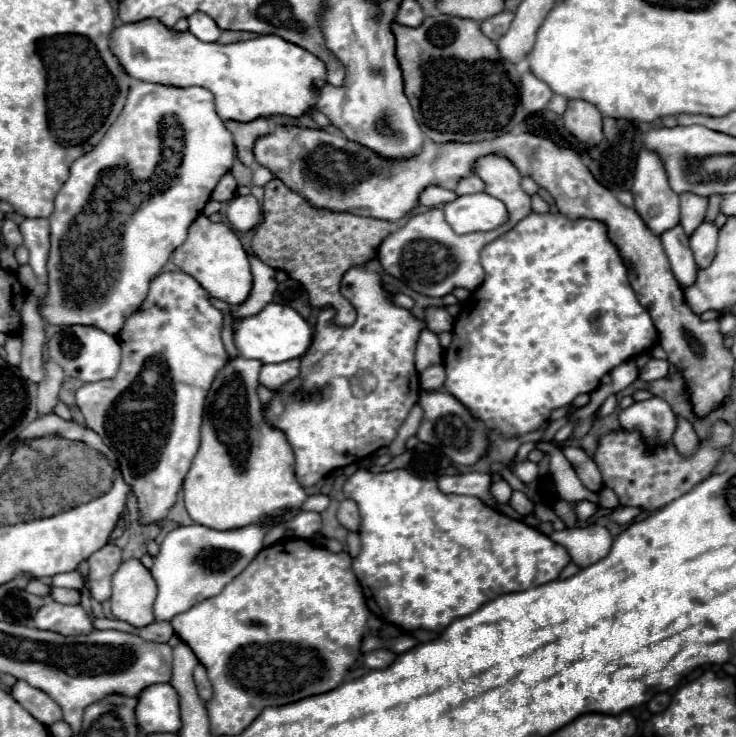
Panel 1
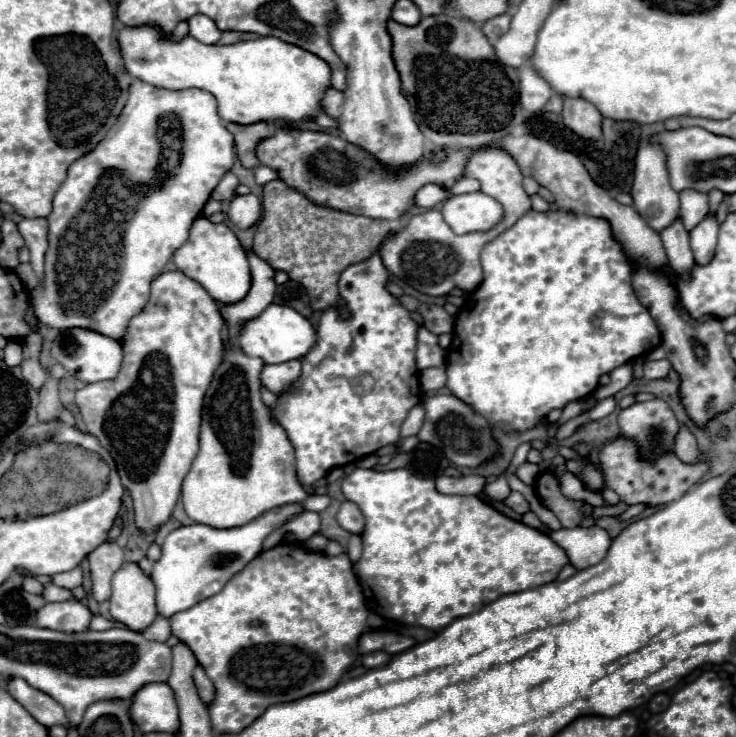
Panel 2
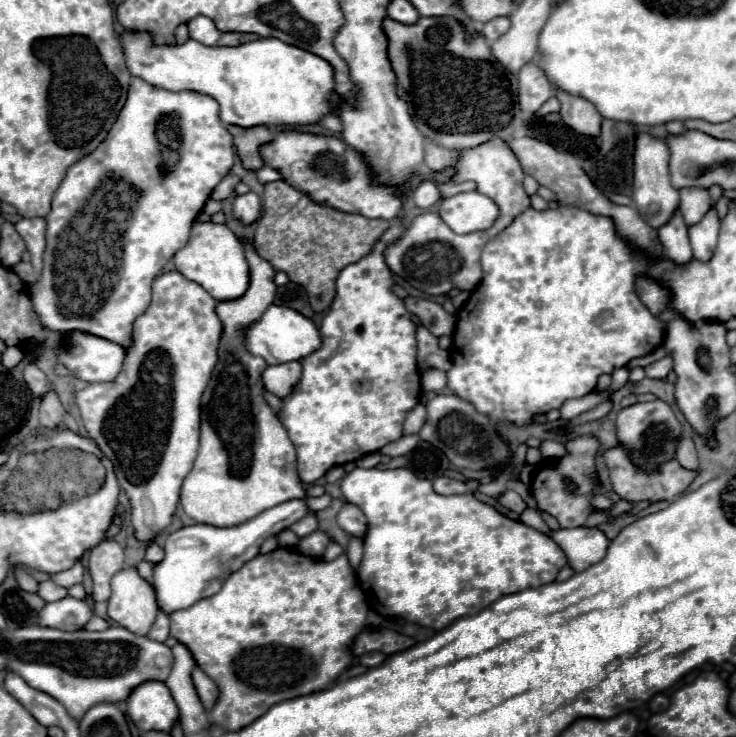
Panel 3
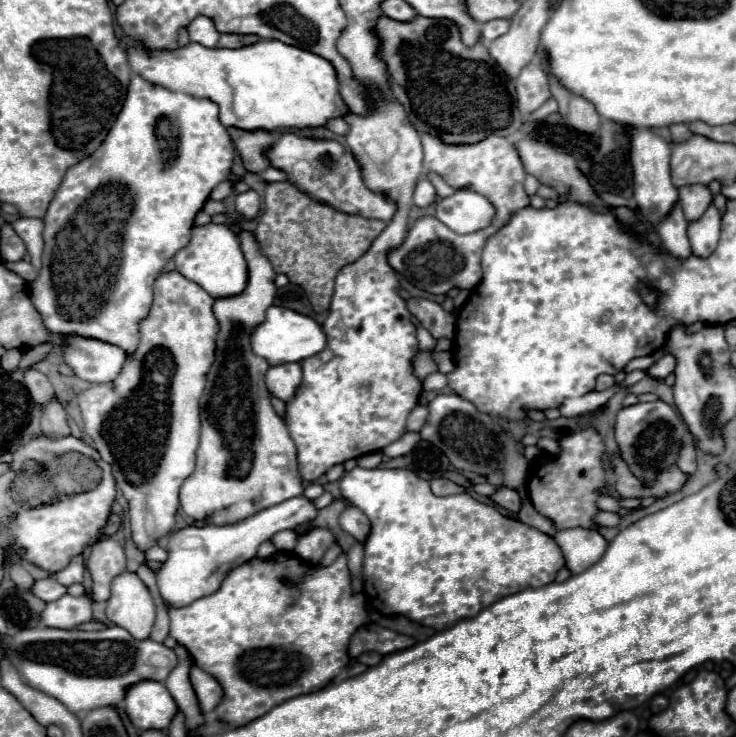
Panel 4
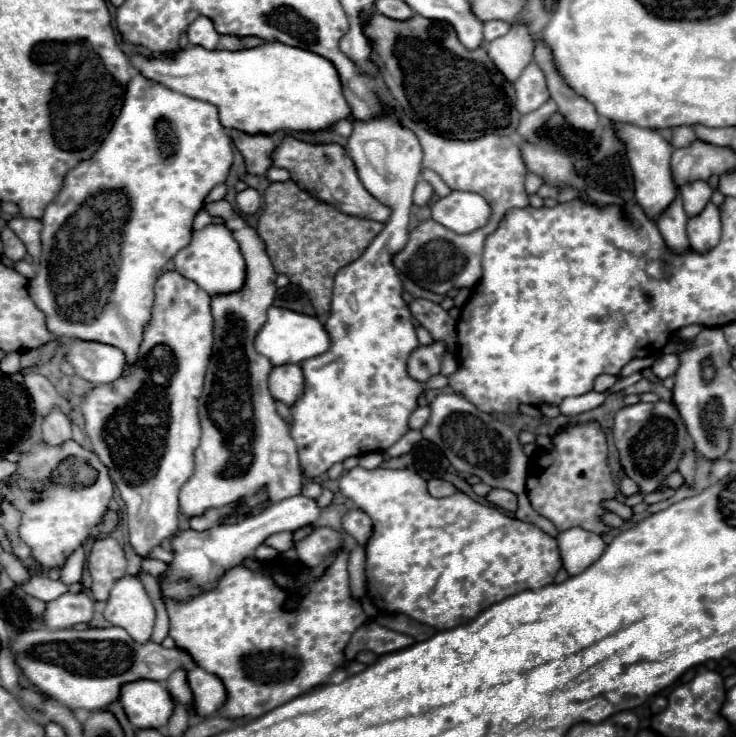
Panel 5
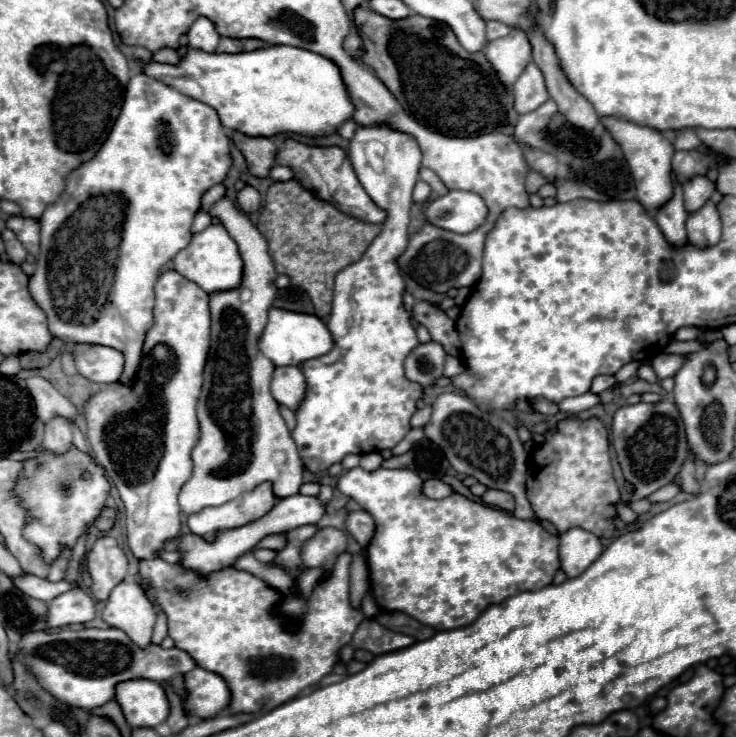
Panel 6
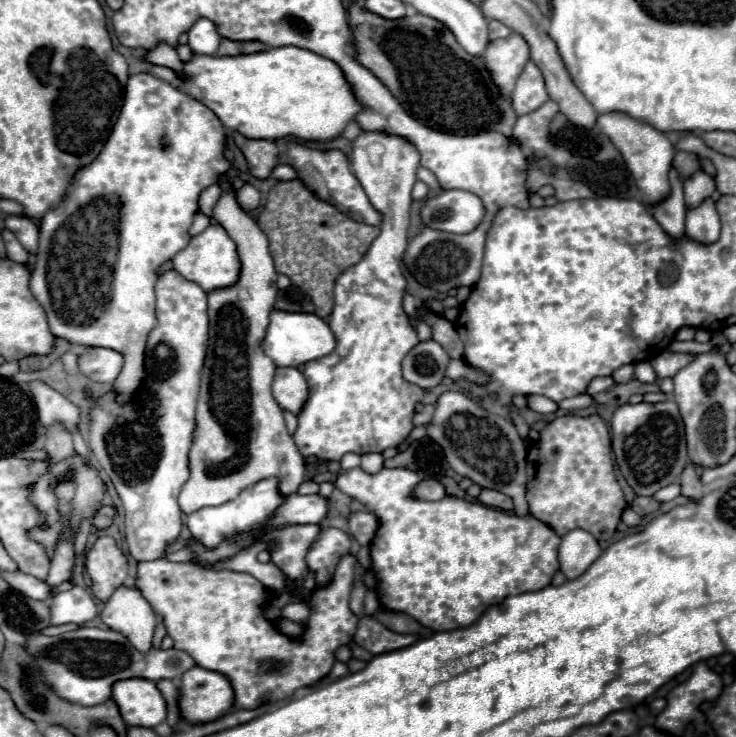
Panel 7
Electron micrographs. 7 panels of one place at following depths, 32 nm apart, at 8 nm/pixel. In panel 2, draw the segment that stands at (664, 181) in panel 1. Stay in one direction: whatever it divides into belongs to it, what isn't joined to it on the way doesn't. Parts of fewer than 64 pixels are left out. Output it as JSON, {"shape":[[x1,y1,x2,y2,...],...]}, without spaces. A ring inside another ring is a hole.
{"shape":[[646,140,640,142,638,154,636,154,632,198,634,198,634,208,640,212,640,216,644,216,646,224,652,230,656,230,656,232,662,232,664,228,668,228,668,224,672,224,672,220,678,218,680,202,678,202,678,192,674,192,672,186,670,186,670,182,668,182,666,156,664,156,664,152,662,152,660,146,648,144]]}

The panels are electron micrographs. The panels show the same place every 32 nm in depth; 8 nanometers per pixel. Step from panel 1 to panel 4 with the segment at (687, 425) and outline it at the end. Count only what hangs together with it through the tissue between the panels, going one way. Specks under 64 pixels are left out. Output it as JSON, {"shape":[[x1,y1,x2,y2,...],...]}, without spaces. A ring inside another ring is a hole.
{"shape":[[682,444,680,456,678,456,678,466,686,474,696,472,696,448,694,448,694,444]]}

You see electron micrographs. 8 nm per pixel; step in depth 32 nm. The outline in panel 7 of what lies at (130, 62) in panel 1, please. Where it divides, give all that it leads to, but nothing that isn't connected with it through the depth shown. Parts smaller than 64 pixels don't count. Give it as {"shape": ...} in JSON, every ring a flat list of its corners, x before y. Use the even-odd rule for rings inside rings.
{"shape":[[296,46,268,48,264,52,244,56,204,56,192,52,192,58,182,64,182,74,166,66,152,66,150,74,206,104,226,128,236,130,246,138,276,140,282,136,298,136,304,140,330,140,342,136,344,126,354,120,360,110,360,104,340,72,340,66,324,56,316,56,314,52]]}

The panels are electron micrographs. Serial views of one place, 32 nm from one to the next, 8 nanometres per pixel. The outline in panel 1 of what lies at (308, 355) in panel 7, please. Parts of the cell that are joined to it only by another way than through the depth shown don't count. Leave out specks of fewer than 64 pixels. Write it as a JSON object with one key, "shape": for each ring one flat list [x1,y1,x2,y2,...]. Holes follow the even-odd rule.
{"shape":[[270,302,254,316,236,318,232,324,232,338,240,356,260,360,262,364,274,364,300,358,312,344,312,330,296,310,292,310,290,306]]}

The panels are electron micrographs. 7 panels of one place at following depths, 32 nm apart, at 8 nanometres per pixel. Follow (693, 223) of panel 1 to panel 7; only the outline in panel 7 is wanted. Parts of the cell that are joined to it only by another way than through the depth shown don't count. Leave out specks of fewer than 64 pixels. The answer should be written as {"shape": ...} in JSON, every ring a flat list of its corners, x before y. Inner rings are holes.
{"shape":[[696,172,692,178,688,178,684,182,684,198,686,198,686,208,696,208,700,206,706,198,710,198,710,194,716,190,714,180,704,174,704,172]]}

